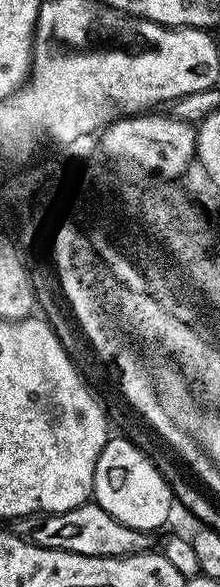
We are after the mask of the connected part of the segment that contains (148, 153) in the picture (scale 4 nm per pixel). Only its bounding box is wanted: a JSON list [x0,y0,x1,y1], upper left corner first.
[98,113,197,181]

